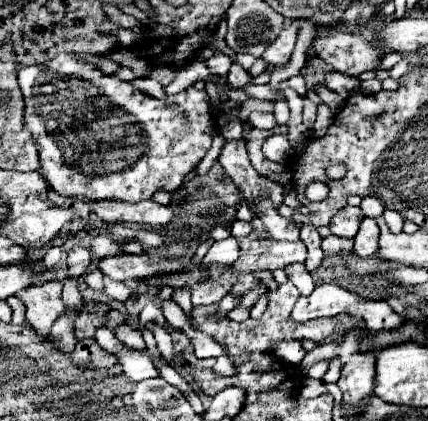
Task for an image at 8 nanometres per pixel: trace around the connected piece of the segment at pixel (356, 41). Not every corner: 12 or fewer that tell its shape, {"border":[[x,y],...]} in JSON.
{"border":[[319,29],[311,53],[351,77],[375,71],[383,49],[363,35]]}

